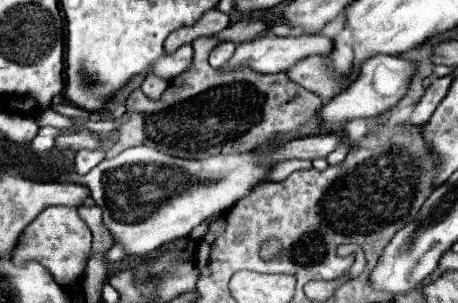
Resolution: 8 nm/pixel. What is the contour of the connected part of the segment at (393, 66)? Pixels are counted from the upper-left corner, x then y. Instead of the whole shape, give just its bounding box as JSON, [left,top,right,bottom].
[319,55,413,131]

